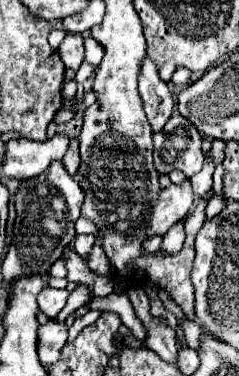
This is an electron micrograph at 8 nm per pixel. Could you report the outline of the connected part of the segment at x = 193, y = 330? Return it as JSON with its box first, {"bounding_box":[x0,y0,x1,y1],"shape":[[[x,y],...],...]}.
{"bounding_box":[182,321,202,351],"shape":[[[184,321],[182,331],[184,331],[184,339],[186,339],[188,347],[194,349],[194,351],[198,351],[198,347],[200,347],[200,333],[202,333],[200,325],[194,323],[194,321]]]}

